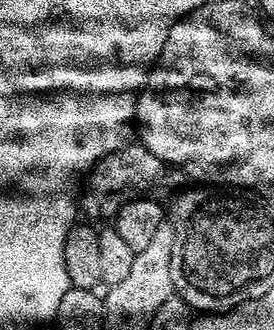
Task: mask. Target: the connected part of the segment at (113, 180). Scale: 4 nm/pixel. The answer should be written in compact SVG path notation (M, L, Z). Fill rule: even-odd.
M130 143L119 151L107 154L102 161L93 166L84 182L79 205L84 216L86 213L89 217L112 219L121 210L123 203L131 203L135 199L164 202L172 198L175 191L186 184L184 181L187 181L187 177L180 168L169 165L159 155L153 155L151 151L147 151L145 145Z

